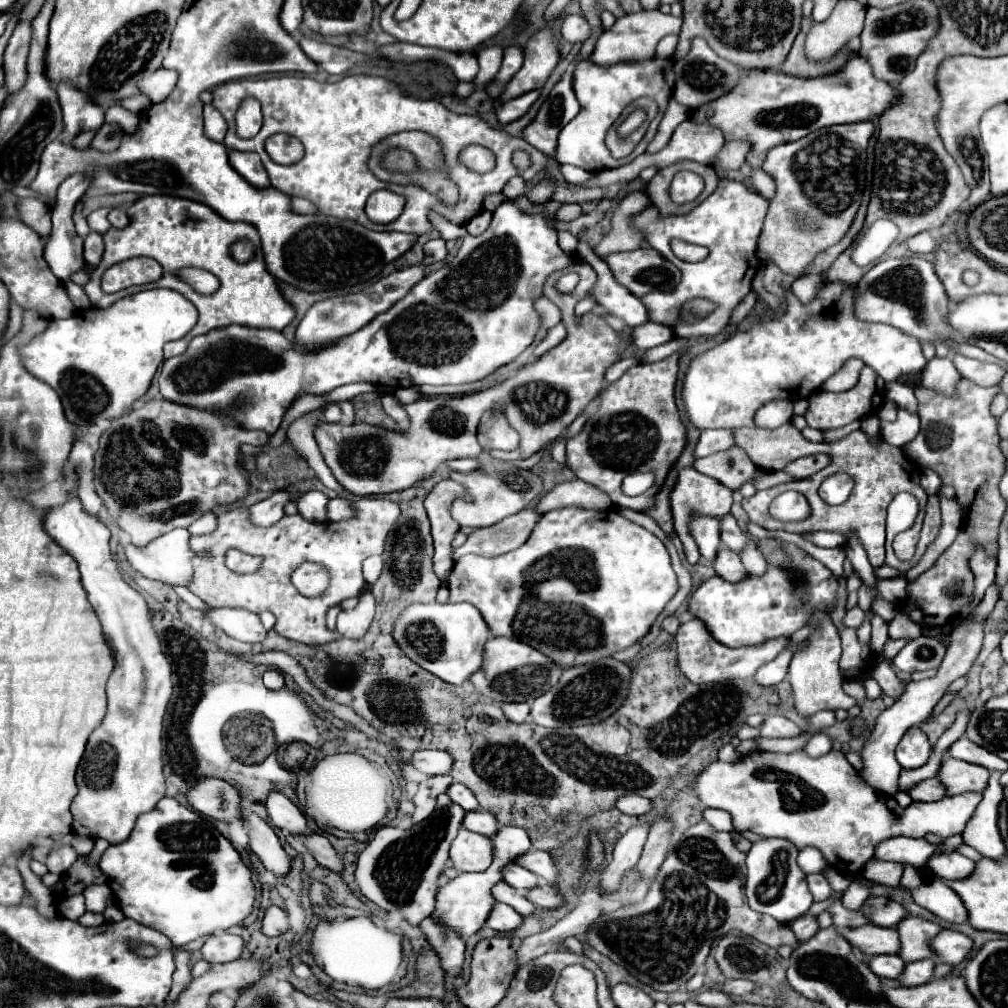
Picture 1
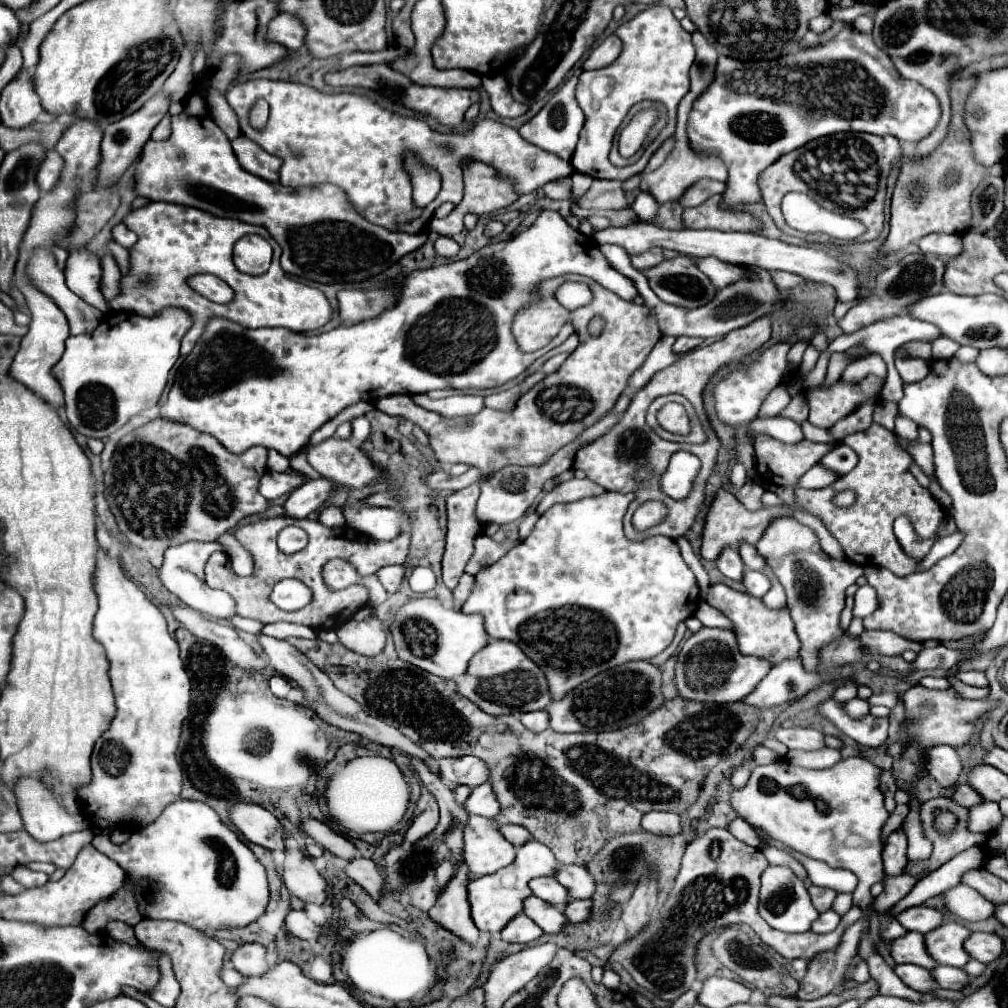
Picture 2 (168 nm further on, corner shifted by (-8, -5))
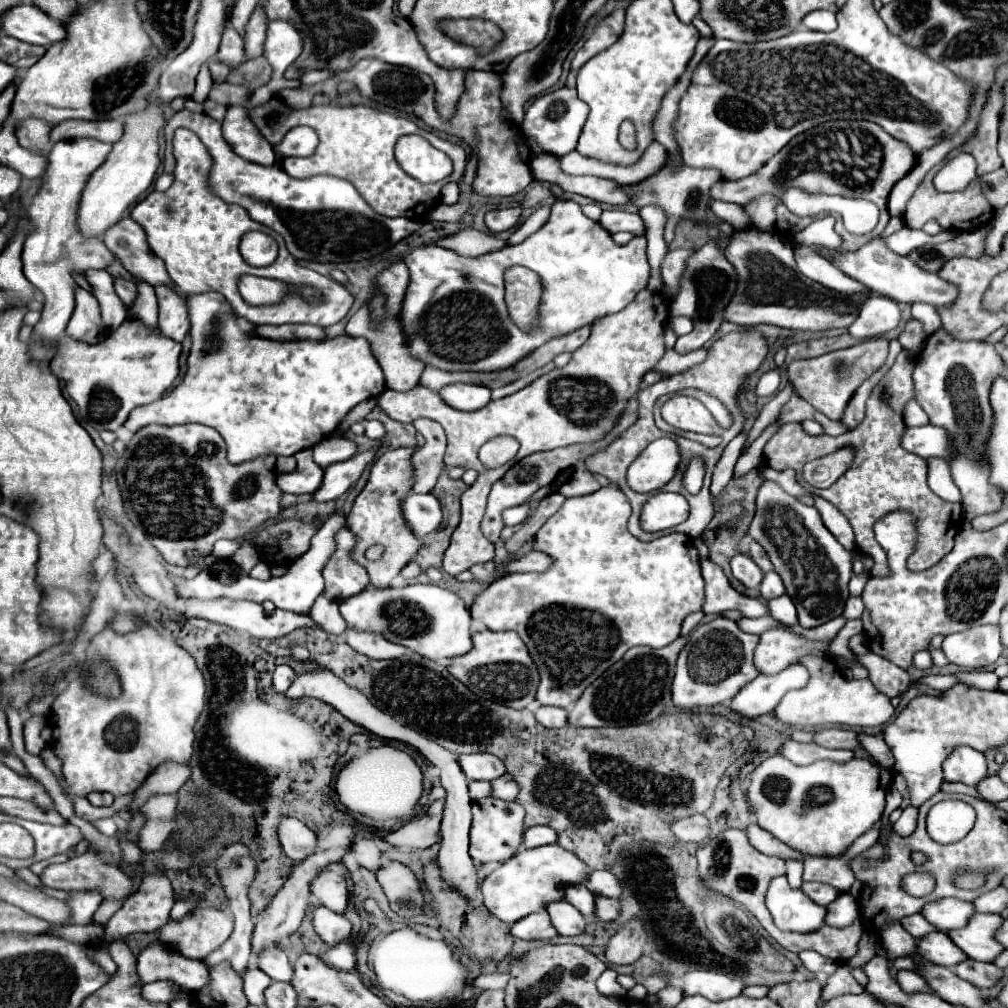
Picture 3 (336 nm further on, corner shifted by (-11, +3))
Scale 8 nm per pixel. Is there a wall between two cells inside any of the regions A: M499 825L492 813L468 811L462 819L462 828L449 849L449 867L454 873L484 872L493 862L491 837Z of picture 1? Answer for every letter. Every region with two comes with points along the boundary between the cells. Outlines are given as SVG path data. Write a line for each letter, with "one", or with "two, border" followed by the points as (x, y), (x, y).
A: two, border (462, 828), (467, 828), (490, 838)

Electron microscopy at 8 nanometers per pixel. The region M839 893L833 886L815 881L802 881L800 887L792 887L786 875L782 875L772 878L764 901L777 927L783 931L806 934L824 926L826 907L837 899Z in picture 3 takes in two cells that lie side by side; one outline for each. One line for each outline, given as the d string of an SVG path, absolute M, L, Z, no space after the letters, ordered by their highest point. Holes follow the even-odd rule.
M786 875L772 878L764 901L783 931L806 934L824 926L826 907L818 906L800 887L789 885Z
M802 881L800 888L818 906L824 907L829 906L831 902L836 900L840 893L829 884L815 881Z

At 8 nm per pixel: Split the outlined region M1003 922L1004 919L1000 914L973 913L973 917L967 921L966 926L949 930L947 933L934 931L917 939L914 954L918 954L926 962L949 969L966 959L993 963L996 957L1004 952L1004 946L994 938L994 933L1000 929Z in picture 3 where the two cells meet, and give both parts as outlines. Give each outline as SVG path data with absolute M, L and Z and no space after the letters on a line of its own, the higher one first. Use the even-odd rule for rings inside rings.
M973 913L966 926L949 930L947 936L963 951L966 959L993 963L1004 952L1004 946L994 938L1003 922L1000 914Z
M934 931L934 933L926 934L925 937L917 939L914 954L918 954L926 962L949 969L962 960L966 960L963 951L950 942L946 932L941 931Z

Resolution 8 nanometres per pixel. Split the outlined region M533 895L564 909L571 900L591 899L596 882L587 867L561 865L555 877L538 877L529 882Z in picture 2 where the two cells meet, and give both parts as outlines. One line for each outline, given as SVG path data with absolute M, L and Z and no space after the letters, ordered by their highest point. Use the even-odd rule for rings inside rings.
M561 865L555 875L556 881L568 889L571 900L591 899L595 893L596 882L587 867Z
M538 877L529 882L533 895L552 906L564 909L571 902L568 889L558 883L555 877Z

